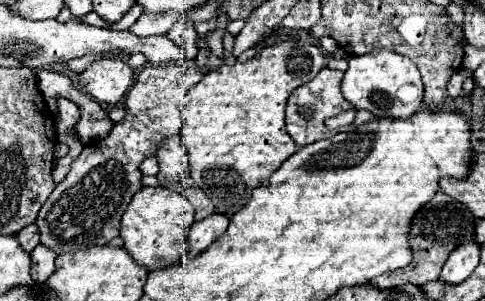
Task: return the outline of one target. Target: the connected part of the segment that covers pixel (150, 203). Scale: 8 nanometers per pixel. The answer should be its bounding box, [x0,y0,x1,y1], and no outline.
[120,187,194,271]

